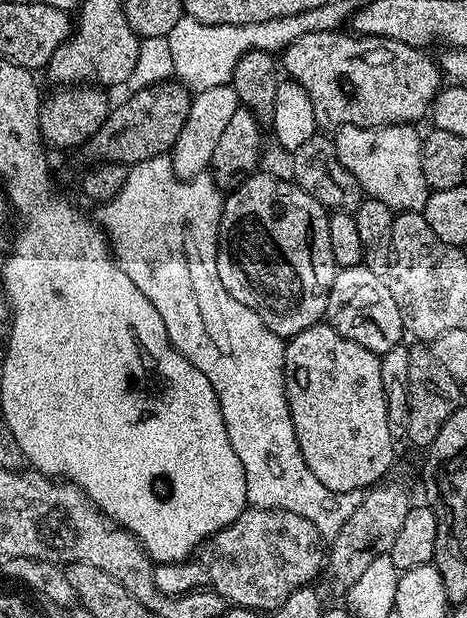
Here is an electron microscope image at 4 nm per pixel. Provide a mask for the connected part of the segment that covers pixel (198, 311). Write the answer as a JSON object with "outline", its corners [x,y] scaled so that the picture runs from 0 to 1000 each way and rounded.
{"outline":[[[353,251],[330,257],[313,257],[304,264],[281,269],[266,282],[266,294],[253,309],[253,316],[242,325],[208,337],[214,340],[201,346],[201,351],[214,369],[223,372],[225,383],[231,385],[240,413],[248,417],[248,427],[255,429],[261,439],[270,439],[270,445],[278,445],[287,464],[296,464],[296,471],[304,471],[304,477],[313,477],[313,484],[321,484],[321,490],[330,490],[338,510],[347,510],[347,523],[355,523],[355,542],[364,549],[364,555],[400,584],[415,587],[415,594],[424,594],[424,600],[433,600],[433,607],[441,607],[441,613],[450,613],[450,626],[458,626],[458,639],[467,639],[467,659],[475,665],[475,678],[484,684],[484,704],[493,710],[493,723],[501,723],[501,736],[510,736],[510,743],[518,749],[518,762],[527,762],[527,801],[531,803],[533,819],[552,824],[608,824],[615,828],[627,828],[630,833],[662,841],[685,862],[687,871],[709,872],[724,866],[732,846],[741,846],[741,840],[749,840],[749,833],[758,833],[758,827],[767,827],[773,799],[769,796],[717,798],[707,794],[690,782],[681,782],[681,775],[672,775],[672,762],[664,762],[664,756],[655,756],[630,697],[617,647],[608,638],[610,547],[597,545],[587,536],[578,536],[578,529],[570,529],[570,523],[561,523],[557,511],[544,503],[535,503],[535,497],[501,485],[484,471],[484,464],[475,464],[475,451],[467,451],[463,414],[467,413],[467,367],[471,366],[478,332],[475,307],[456,296],[452,285],[430,283],[409,290],[388,290],[379,286],[373,277],[366,252]]]}

